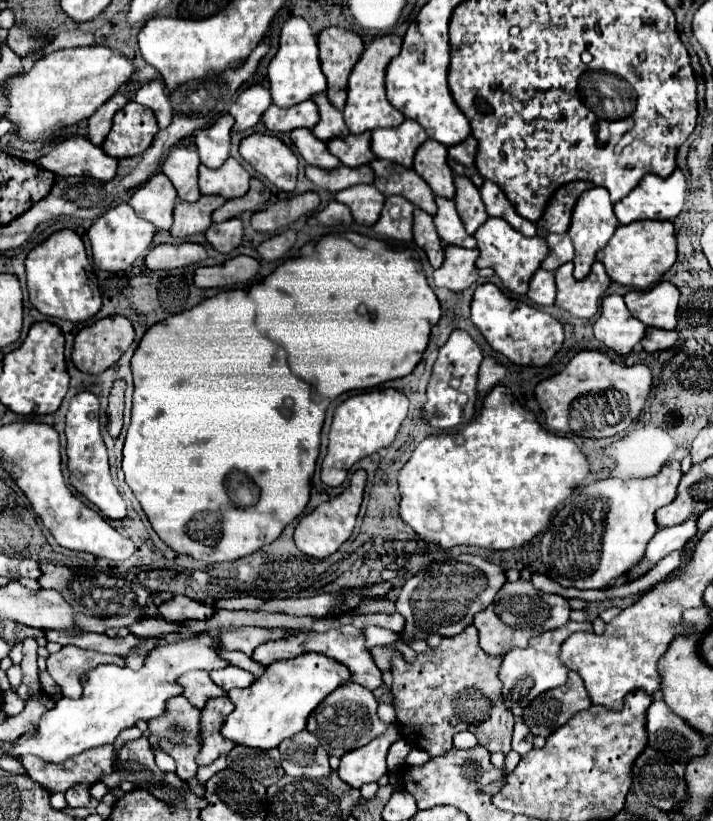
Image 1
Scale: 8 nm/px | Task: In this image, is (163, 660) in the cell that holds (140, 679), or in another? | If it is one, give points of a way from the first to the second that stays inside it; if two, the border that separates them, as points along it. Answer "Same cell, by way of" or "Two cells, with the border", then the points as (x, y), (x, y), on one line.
Same cell, by way of (151, 671)

